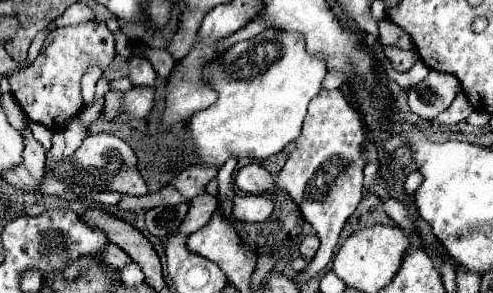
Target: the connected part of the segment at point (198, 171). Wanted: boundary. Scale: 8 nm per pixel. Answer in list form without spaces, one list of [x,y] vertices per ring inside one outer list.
[[[205,164],[189,165],[185,171],[179,173],[175,179],[169,181],[171,187],[177,187],[177,191],[185,197],[191,199],[199,193],[205,191],[207,183],[217,176],[218,168],[216,166],[209,166]]]

